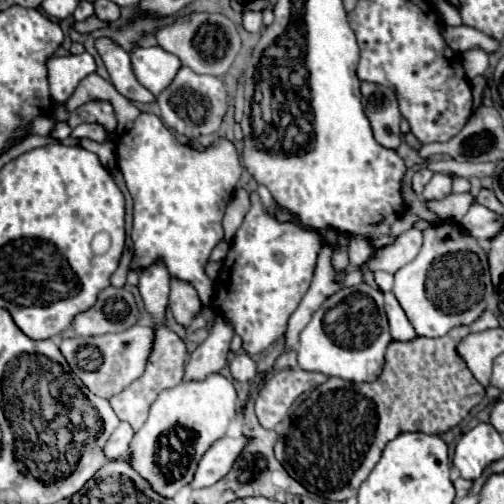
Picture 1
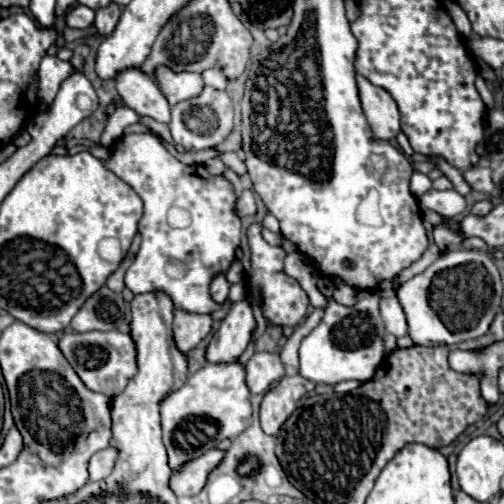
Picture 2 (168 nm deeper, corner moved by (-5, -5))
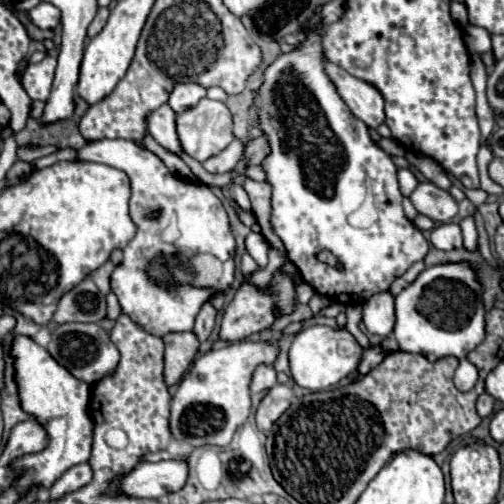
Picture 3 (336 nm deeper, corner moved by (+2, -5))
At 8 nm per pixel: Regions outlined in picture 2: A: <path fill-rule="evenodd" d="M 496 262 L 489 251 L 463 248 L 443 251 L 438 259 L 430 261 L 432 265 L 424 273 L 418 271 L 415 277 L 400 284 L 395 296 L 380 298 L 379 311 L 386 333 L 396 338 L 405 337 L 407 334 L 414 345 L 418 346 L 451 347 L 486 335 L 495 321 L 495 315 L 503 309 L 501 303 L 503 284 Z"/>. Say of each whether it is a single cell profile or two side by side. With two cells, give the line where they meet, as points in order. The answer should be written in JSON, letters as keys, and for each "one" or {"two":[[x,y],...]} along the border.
{"A":{"two":[[396,295],[405,314],[407,333]]}}

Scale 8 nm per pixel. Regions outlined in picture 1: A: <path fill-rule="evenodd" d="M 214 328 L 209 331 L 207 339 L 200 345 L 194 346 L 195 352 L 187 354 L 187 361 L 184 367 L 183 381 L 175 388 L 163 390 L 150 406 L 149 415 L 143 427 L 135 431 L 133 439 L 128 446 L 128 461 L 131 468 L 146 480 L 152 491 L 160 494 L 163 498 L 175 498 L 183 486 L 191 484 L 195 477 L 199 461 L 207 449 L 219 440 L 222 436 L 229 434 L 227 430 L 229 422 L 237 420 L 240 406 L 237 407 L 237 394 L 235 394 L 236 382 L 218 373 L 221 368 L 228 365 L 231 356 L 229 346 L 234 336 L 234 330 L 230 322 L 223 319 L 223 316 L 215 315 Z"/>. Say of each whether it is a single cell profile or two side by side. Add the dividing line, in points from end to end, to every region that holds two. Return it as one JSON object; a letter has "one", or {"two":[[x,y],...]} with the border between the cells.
{"A":{"two":[[217,373],[211,373],[205,379],[183,381]]}}

